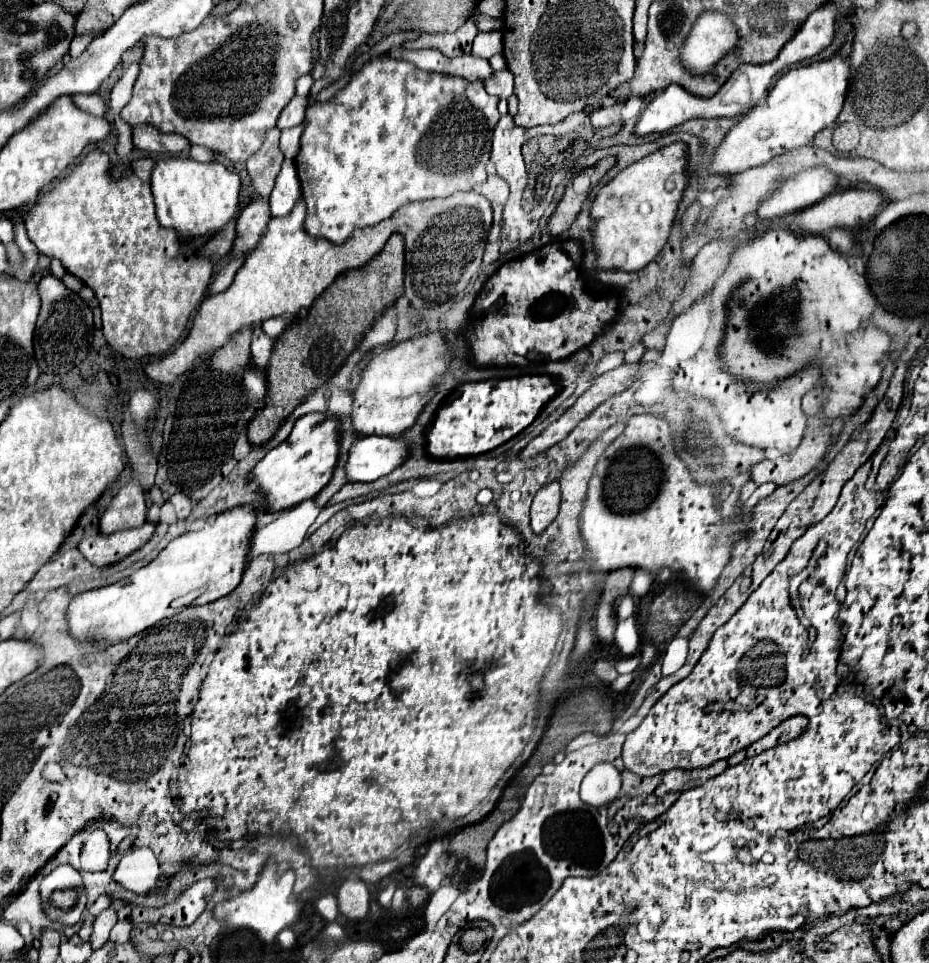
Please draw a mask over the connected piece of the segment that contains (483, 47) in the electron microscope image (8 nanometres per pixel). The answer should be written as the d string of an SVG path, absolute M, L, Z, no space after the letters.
M495 30L495 32L479 32L475 42L473 42L473 56L477 58L483 58L483 60L489 60L493 54L501 52L503 50L503 44L501 44L501 32Z

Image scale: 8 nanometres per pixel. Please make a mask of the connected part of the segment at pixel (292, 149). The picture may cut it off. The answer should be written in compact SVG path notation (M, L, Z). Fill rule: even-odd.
M303 124L295 126L295 128L281 130L281 152L285 154L285 158L295 158L295 154L299 152L301 132L303 132Z

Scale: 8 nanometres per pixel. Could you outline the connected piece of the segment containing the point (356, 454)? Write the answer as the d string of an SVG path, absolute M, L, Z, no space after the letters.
M365 436L359 438L345 464L347 482L373 482L395 470L407 458L407 444L399 438Z

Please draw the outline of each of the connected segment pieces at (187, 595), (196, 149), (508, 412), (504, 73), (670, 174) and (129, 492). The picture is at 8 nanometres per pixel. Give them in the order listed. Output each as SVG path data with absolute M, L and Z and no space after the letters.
M253 506L225 510L213 520L207 520L203 530L187 532L171 540L157 558L135 570L131 576L121 578L111 586L75 594L65 612L69 634L79 646L93 644L97 648L109 648L165 618L177 616L187 606L203 606L227 596L241 582L253 524Z
M191 146L191 154L189 156L193 160L201 160L201 162L211 162L215 158L215 154L205 146Z
M519 376L461 384L449 404L437 408L433 422L425 428L425 452L435 460L455 460L485 454L521 430L525 430L543 408L545 400L557 394L549 376Z
M507 68L501 70L501 72L493 72L485 80L485 90L491 96L497 96L497 98L507 100L513 94L513 74Z
M681 142L629 164L609 180L591 202L597 270L637 272L647 266L669 238L685 184L685 146Z
M131 476L129 482L115 494L111 504L105 508L99 520L99 530L103 534L113 534L119 530L139 528L145 524L145 514L147 504L143 488L137 476Z

